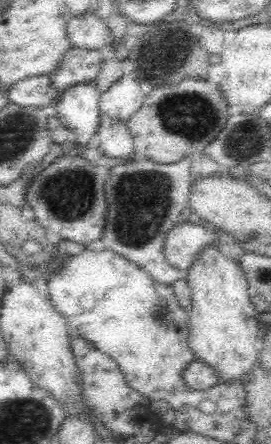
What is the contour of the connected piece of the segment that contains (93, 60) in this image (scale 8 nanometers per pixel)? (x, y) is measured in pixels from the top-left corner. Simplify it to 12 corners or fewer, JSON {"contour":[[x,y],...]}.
{"contour":[[73,46],[51,74],[55,88],[95,83],[107,56]]}

